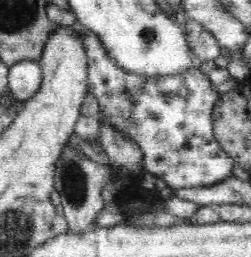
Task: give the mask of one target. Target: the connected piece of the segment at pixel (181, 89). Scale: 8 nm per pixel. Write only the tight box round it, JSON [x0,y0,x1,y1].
[73,21,235,189]

